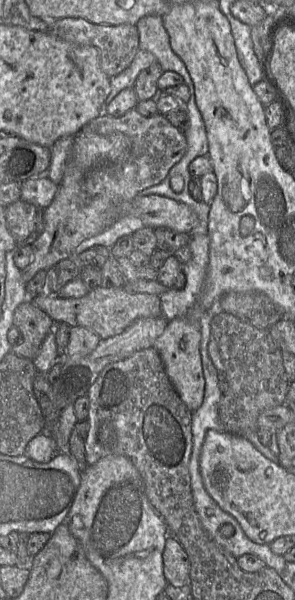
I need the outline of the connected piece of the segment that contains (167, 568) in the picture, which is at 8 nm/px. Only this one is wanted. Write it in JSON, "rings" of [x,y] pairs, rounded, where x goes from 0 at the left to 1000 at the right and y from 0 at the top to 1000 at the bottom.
{"rings":[[[569,892],[553,918],[553,955],[569,973],[631,973],[641,967],[644,937],[610,903]]]}

